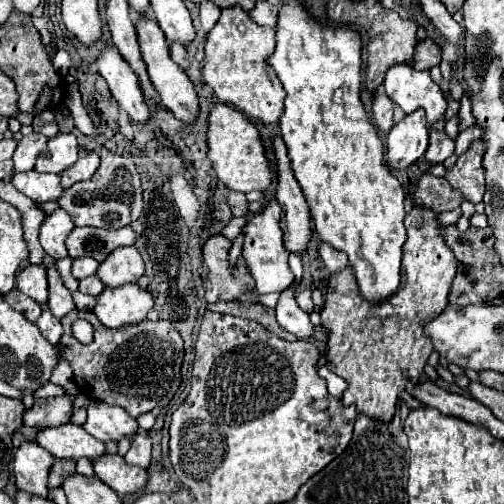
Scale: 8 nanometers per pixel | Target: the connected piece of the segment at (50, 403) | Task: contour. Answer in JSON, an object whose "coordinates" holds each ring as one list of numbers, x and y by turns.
{"coordinates":[[63,395,33,405,29,411,25,411,23,421,25,425,31,425,35,429,47,429,69,423,71,415,73,415,73,399]]}

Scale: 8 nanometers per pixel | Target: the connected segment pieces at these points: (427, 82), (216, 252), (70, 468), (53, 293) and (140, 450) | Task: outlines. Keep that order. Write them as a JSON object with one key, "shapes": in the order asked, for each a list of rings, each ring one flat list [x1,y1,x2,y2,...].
{"shapes":[[[393,65,385,73,385,91,405,113,419,107,427,111,427,121,435,123,447,109,447,101,429,71,417,71,411,65]],[[215,235,203,245,201,277,207,303,233,301,249,291,255,291,255,281,247,271,245,259,239,257,235,265,229,263,231,245,233,243,223,235]],[[57,459,55,467,51,469,51,479,49,479,49,487,57,489,63,485,63,481,67,477,71,477,75,473,75,463,71,463,71,459]],[[55,265,47,269,47,277,49,277,49,309,57,319,63,319,69,311,75,309,71,291,63,285]],[[137,435,131,441,131,449,125,455,125,461,129,465,139,465,147,469,151,465,151,439,147,435]]]}

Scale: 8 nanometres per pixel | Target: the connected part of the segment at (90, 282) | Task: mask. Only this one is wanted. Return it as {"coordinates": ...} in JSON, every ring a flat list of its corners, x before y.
{"coordinates":[[87,277,87,279,81,279,79,281,79,291,81,293,99,297,103,293,103,289,105,289,105,285,99,281,99,277]]}

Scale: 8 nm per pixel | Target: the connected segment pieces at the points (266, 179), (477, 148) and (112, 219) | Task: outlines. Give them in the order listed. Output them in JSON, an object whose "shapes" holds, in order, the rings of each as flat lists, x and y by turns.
{"shapes":[[[217,105,209,115,209,159,217,171,217,177,231,189,249,193,253,189,265,191,273,181,273,169,265,155,265,147,259,137,259,129,241,111,229,105]],[[473,141,469,149,457,159,457,163,451,169,447,169,445,175,451,187,461,191,463,197,475,205,481,203,485,193,481,159,483,159,483,141]],[[109,149,101,151,101,165,89,181,77,183,63,193,59,199,61,209,65,209,77,227,101,227,101,229,121,229,133,223,143,211,141,183,139,173,131,159,111,153]]]}

